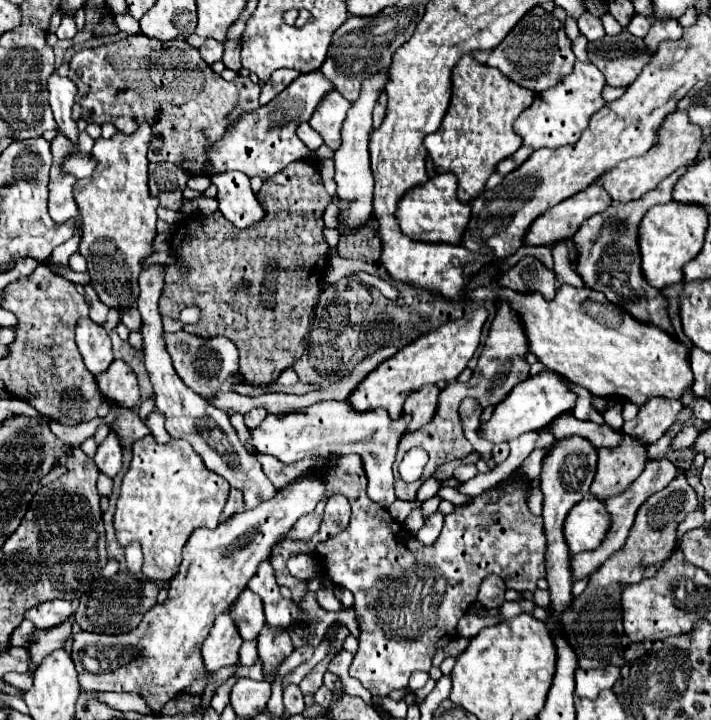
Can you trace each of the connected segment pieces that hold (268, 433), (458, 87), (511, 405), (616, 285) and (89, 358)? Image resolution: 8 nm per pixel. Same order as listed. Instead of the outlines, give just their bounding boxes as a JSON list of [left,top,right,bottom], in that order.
[[252,401,410,509],[424,55,536,203],[480,369,576,443],[574,171,682,335],[76,319,114,375]]

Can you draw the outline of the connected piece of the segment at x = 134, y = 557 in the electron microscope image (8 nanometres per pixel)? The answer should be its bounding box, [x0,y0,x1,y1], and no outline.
[125,542,143,574]

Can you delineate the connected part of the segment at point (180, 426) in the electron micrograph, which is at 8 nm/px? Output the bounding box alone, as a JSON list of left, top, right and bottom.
[138,265,276,511]

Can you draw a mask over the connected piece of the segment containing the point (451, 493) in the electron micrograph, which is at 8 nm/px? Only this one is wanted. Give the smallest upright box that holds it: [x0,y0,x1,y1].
[438,487,473,505]

